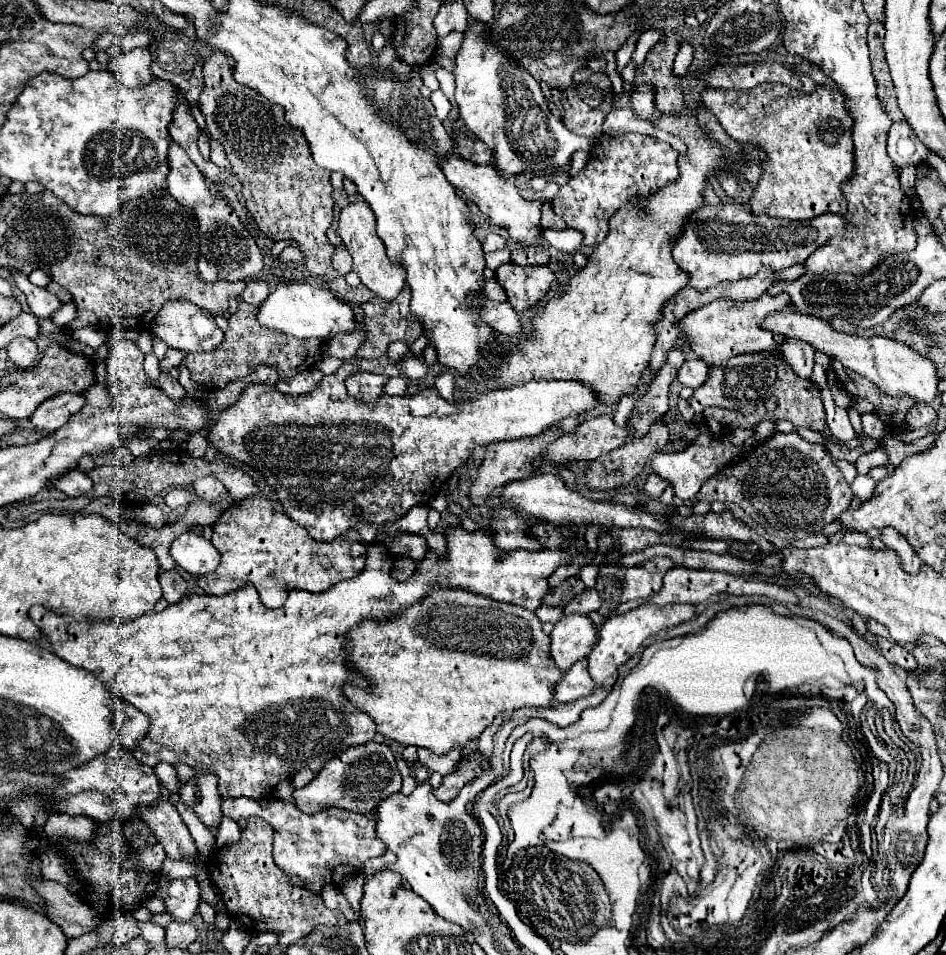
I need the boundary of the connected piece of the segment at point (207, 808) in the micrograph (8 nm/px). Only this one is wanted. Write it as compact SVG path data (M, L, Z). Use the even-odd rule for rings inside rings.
M199 771L195 773L187 783L181 785L179 793L183 803L193 807L193 811L199 815L199 819L215 833L221 823L221 801L217 779L211 773Z

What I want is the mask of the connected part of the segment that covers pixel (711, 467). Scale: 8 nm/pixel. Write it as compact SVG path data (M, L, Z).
M763 419L754 430L754 435L745 441L745 447L735 447L727 437L719 437L719 435L711 435L711 431L703 431L687 449L677 451L677 453L655 453L651 459L651 469L665 477L673 487L675 487L675 495L681 499L693 499L699 491L699 487L703 485L705 479L709 479L711 475L715 475L717 471L721 471L729 461L739 459L744 453L747 453L751 447L767 441L773 433L775 433L775 423L773 419Z

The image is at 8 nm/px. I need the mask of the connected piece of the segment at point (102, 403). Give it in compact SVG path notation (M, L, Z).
M95 383L86 390L85 395L86 403L99 407L101 409L108 408L111 405L111 397L99 383Z

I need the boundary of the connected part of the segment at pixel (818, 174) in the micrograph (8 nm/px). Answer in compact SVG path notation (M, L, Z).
M763 83L753 87L751 91L725 91L725 89L705 89L701 93L703 105L715 113L727 135L735 141L757 143L767 155L769 161L763 165L763 175L759 179L757 189L751 197L751 211L755 215L769 215L781 217L791 221L807 221L827 211L845 215L847 201L843 199L841 185L851 179L855 173L853 163L853 119L847 111L847 99L839 91L831 91L827 87L817 87L813 93L799 93L785 85L777 83Z

